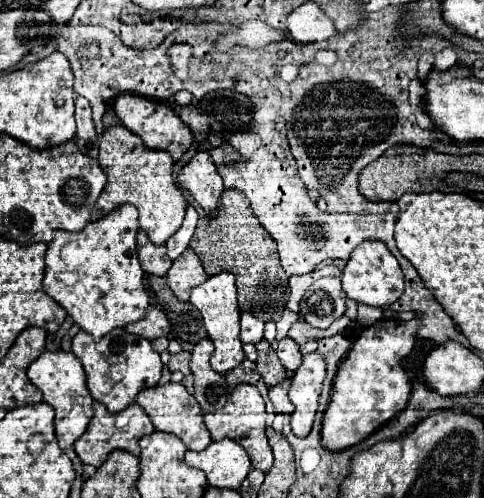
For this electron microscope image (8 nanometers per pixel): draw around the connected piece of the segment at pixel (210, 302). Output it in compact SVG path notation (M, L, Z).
M220 272L216 276L210 276L204 284L192 288L190 302L200 310L202 318L204 318L204 326L208 330L208 336L216 346L216 350L210 358L210 366L220 374L226 374L232 368L236 368L238 364L242 364L244 350L242 350L242 342L238 338L238 334L240 334L240 326L238 326L240 310L238 310L238 302L236 302L234 276L230 272Z

